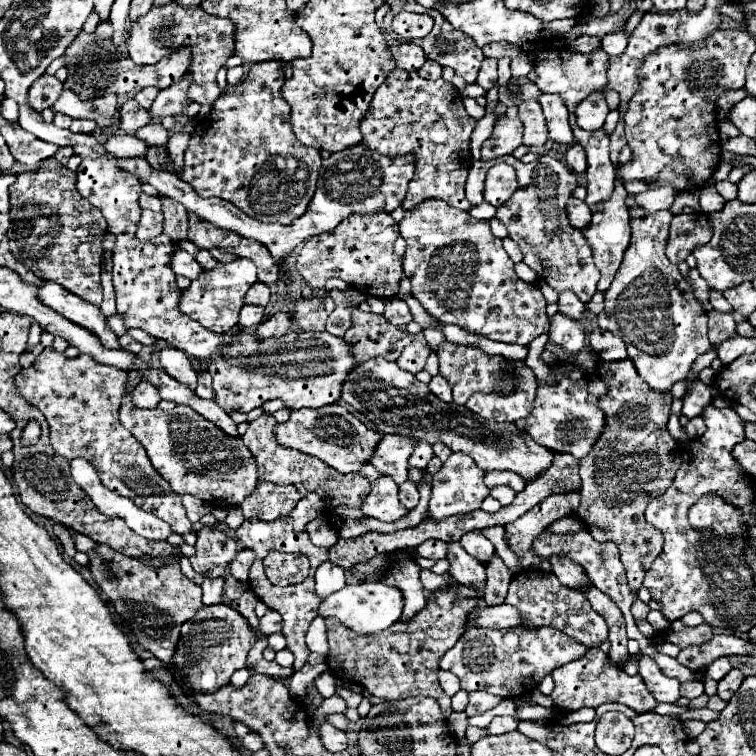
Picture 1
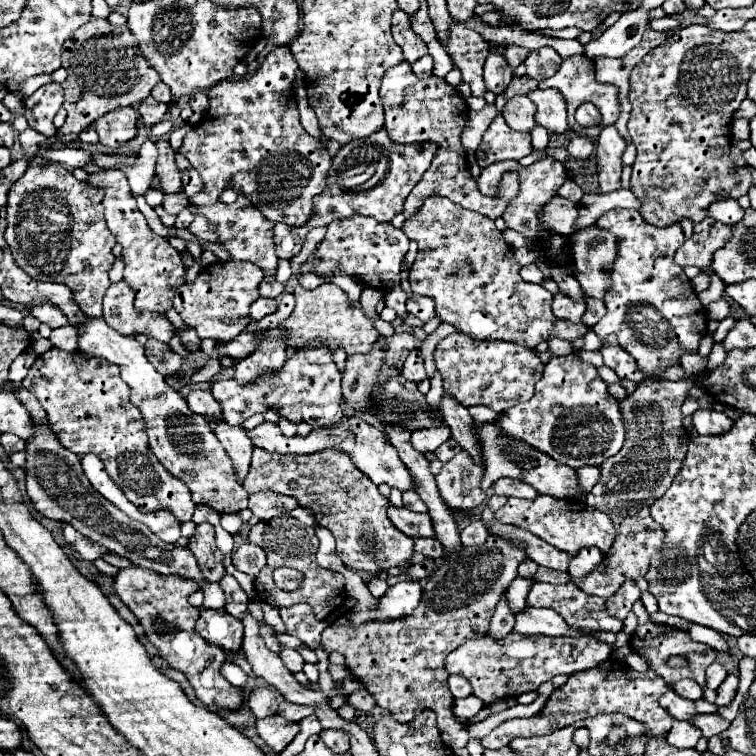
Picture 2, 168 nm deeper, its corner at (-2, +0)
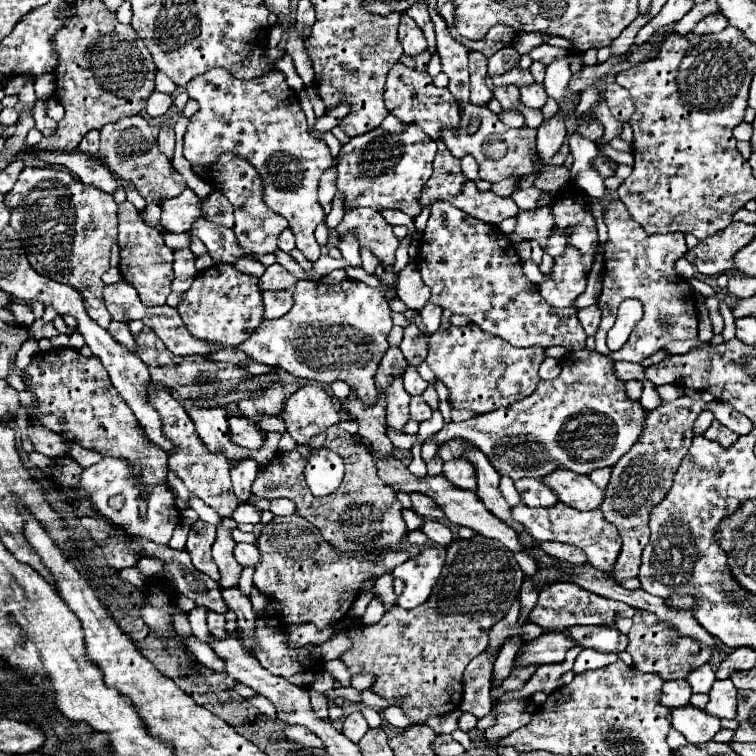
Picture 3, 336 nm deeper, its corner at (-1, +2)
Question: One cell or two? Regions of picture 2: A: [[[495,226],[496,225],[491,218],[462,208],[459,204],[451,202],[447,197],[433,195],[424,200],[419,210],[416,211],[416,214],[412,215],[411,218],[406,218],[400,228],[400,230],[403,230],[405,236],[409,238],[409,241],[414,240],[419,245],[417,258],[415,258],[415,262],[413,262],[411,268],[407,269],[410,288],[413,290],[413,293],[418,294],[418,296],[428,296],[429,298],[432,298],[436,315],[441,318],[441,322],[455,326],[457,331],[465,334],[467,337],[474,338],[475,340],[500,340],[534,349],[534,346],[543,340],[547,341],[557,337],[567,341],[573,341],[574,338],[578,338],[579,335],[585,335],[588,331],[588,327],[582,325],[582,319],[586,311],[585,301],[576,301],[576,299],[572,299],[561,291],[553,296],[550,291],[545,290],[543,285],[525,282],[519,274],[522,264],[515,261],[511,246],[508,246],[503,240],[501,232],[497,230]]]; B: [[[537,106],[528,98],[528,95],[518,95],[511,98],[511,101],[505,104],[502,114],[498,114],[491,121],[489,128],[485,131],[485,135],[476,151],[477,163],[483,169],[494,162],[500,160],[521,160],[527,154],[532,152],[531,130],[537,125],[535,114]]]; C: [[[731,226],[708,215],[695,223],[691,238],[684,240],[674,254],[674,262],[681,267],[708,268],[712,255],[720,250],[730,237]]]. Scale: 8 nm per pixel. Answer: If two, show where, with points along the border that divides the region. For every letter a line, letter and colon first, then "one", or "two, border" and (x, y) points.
A: two, border (554, 296), (551, 302), (552, 313), (561, 320), (581, 325)
B: two, border (502, 114), (501, 116), (504, 121), (511, 128), (529, 133)
C: one

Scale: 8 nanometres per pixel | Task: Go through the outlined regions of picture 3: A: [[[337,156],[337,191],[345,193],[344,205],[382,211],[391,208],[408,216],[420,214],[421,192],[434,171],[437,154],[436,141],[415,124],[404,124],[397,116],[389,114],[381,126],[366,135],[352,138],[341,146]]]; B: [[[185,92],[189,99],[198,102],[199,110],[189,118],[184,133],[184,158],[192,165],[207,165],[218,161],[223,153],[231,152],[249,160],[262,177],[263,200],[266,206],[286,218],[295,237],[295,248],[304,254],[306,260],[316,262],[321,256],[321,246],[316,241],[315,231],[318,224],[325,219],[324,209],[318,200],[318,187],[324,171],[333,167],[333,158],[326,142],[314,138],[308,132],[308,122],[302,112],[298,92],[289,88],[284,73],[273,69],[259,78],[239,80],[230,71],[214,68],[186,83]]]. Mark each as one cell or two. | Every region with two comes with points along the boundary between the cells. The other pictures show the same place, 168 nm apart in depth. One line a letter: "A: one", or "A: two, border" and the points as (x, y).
A: one
B: one

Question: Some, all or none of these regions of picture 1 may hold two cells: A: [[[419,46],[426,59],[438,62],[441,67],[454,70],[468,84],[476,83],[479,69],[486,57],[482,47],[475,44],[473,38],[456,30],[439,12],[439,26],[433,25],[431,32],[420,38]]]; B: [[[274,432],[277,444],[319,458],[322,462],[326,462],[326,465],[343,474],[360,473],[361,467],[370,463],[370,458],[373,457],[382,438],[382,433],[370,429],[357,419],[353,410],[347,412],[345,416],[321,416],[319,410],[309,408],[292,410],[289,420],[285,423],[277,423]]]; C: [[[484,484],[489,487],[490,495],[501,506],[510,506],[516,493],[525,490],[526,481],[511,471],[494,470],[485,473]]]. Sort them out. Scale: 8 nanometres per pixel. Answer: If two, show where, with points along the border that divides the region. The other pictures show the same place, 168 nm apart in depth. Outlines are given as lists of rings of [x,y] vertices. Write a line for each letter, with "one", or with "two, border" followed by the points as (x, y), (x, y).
A: one
B: one
C: two, border (490, 489), (497, 485), (508, 485), (516, 492)

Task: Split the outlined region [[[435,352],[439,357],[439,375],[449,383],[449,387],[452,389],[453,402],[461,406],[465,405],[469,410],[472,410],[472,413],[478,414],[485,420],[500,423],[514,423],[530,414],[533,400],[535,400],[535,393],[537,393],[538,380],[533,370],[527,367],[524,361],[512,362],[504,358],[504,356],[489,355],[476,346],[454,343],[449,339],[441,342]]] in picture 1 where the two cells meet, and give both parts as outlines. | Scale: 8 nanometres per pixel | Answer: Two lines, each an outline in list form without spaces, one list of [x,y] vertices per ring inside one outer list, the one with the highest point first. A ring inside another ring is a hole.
[[[449,339],[441,342],[435,352],[439,357],[439,375],[449,383],[449,387],[452,389],[452,401],[461,406],[464,406],[469,397],[476,392],[507,396],[517,390],[519,383],[514,375],[514,362],[504,356],[489,355],[476,346],[454,343]]]
[[[524,361],[514,362],[514,375],[518,379],[518,387],[513,394],[482,394],[476,392],[469,397],[465,407],[472,410],[485,420],[494,422],[510,422],[526,418],[532,409],[535,393],[537,393],[538,380],[531,368]]]

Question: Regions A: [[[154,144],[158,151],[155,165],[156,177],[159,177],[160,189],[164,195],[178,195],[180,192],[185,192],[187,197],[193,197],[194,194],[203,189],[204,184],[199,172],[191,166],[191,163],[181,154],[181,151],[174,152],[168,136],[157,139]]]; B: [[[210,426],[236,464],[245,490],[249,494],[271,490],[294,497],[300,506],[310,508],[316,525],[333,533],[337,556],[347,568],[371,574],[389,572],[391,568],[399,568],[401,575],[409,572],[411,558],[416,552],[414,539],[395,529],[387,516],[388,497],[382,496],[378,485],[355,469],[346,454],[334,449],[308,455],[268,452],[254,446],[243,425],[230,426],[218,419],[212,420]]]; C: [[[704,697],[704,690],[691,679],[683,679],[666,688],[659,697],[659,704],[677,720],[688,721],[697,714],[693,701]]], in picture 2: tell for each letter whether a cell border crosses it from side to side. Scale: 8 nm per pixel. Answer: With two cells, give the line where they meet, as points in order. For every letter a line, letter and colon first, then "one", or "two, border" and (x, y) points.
A: two, border (174, 152), (173, 158), (180, 174), (182, 191)
B: two, border (254, 446), (247, 473), (242, 483)
C: two, border (668, 686), (680, 695), (692, 701)

